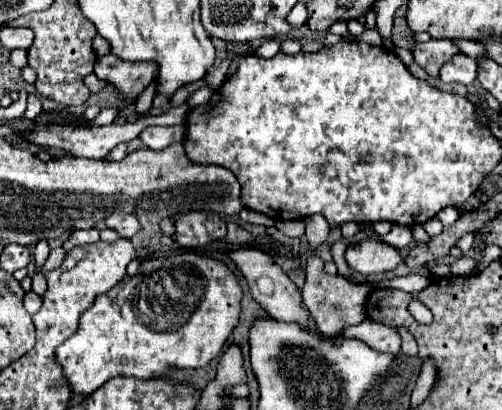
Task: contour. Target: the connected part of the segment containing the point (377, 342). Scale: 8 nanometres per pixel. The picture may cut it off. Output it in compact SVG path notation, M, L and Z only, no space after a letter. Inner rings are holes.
M364 319L362 323L358 323L354 327L346 327L344 335L360 339L376 351L384 351L384 353L392 353L392 355L400 353L398 331L390 325L382 325L382 323L376 323L372 319Z

